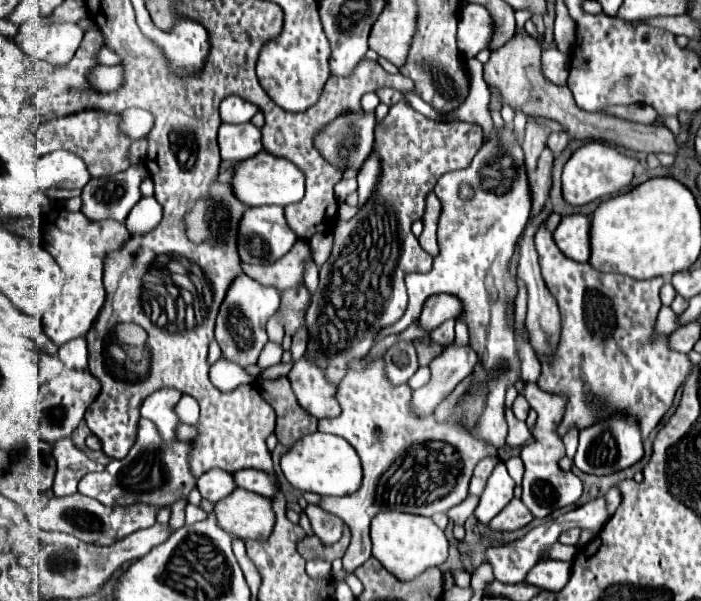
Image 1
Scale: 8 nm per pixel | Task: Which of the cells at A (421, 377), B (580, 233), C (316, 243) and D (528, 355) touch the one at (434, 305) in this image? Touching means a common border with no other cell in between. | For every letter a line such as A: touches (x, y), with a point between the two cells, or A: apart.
A: apart
B: apart
C: apart
D: apart

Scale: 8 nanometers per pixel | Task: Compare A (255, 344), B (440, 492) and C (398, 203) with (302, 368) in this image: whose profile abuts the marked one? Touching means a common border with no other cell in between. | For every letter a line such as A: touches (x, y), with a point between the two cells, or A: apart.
A: apart
B: touches (338, 403)
C: touches (321, 368)

